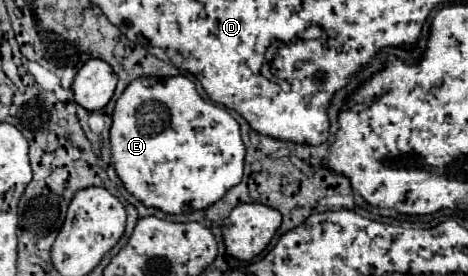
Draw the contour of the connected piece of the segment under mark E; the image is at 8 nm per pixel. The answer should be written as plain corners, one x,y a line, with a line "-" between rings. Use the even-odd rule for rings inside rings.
185,76
133,80
115,104
109,141
113,168
125,188
145,206
159,208
167,214
207,208
243,178
245,146
241,142
237,120
227,110
205,102
197,94
195,84

